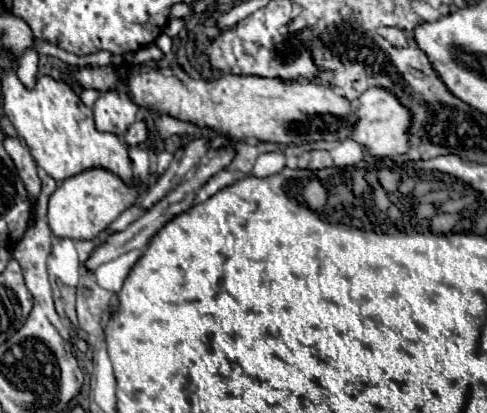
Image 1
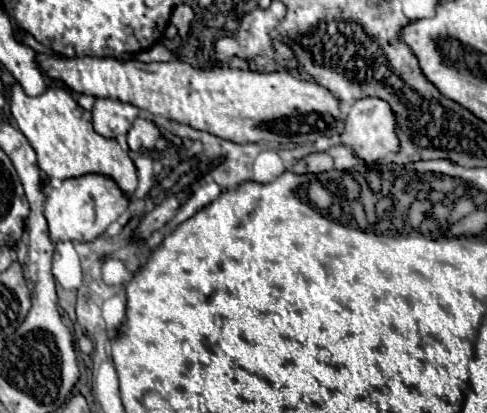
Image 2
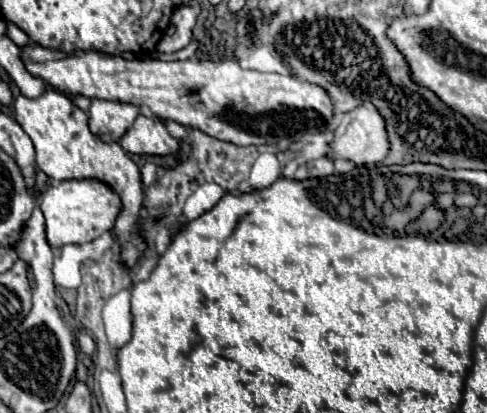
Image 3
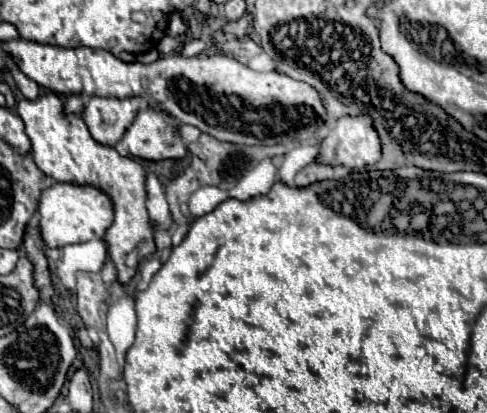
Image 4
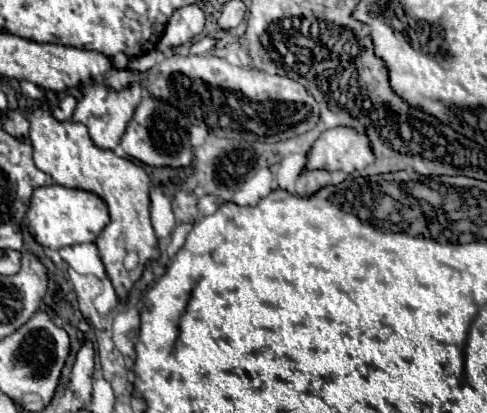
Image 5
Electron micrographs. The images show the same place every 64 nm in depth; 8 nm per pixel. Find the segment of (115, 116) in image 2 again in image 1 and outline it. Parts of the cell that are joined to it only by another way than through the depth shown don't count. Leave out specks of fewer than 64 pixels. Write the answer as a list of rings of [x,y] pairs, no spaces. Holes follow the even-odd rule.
[[[104,92],[94,104],[94,122],[100,132],[124,134],[134,124],[138,106],[124,92]]]

